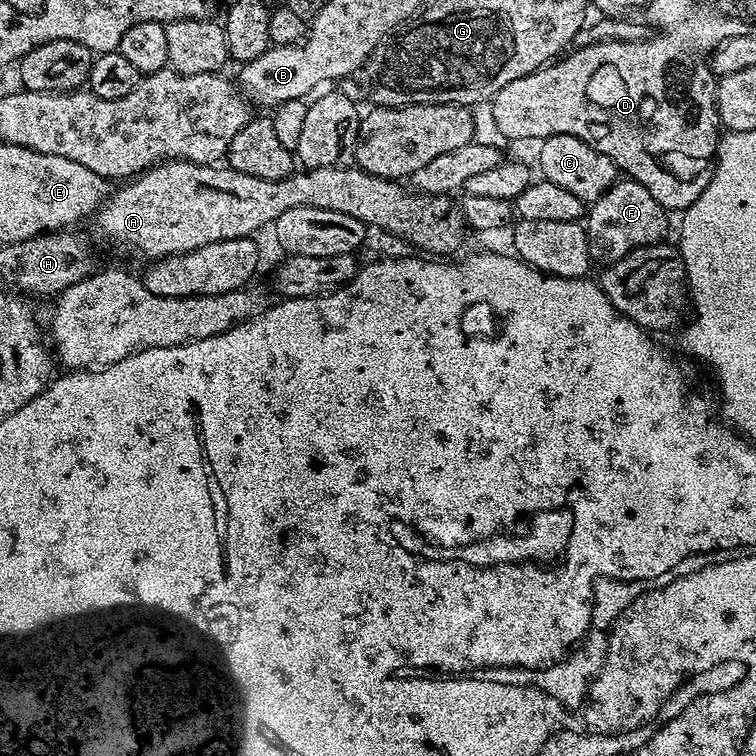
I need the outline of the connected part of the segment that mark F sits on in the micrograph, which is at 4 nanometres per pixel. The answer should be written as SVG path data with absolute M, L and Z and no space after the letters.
M617 179L610 190L597 200L591 201L586 212L588 249L593 261L607 266L630 254L636 248L650 247L665 239L668 232L669 213L637 180Z

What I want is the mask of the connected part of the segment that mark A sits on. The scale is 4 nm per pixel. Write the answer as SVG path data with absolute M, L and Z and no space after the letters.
M166 160L153 164L151 168L139 173L120 188L111 193L95 213L94 221L100 232L116 248L133 252L136 256L145 256L145 261L161 260L164 256L181 256L183 252L198 250L207 244L233 240L243 236L251 237L259 228L266 229L276 221L280 214L295 207L317 207L319 210L338 211L360 219L363 224L381 228L384 232L393 232L400 240L421 248L421 253L452 252L460 244L466 233L464 217L459 207L452 204L447 195L430 196L425 192L409 190L403 183L393 182L375 176L355 166L340 168L331 164L325 168L304 168L293 171L280 180L251 177L238 173L229 166L209 166L194 164L190 160Z

